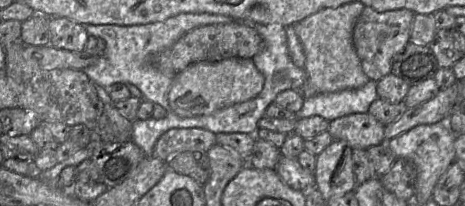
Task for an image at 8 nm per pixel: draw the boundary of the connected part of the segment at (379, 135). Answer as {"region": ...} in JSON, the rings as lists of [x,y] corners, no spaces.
{"region":[[[356,113],[329,122],[329,133],[337,141],[344,141],[352,149],[365,149],[384,141],[385,125],[372,115]]]}

